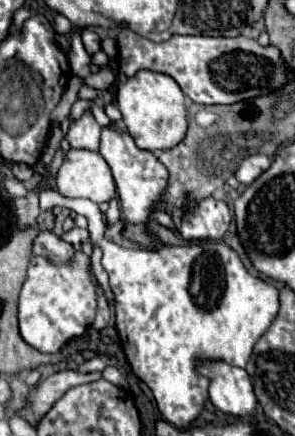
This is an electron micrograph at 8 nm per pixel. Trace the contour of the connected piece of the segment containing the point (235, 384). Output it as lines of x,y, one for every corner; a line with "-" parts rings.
204,362
198,364
198,370
210,378
210,400
220,412
254,416
258,400
246,370
224,362

